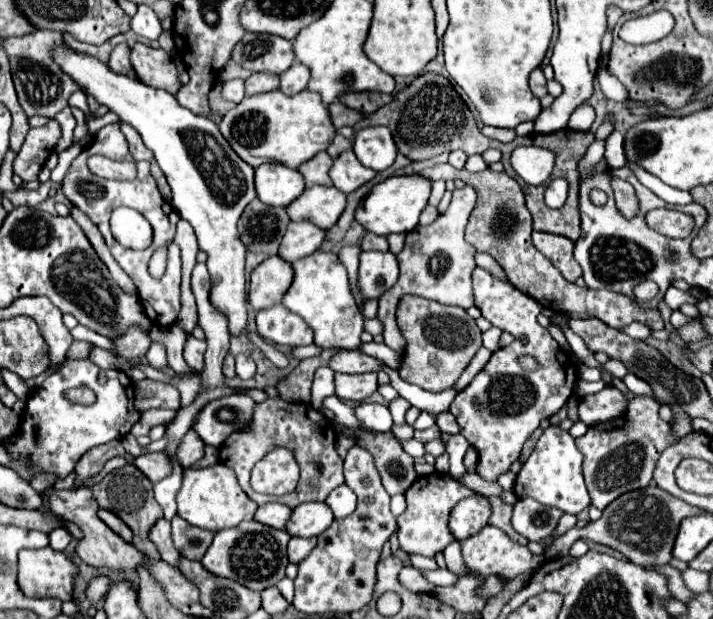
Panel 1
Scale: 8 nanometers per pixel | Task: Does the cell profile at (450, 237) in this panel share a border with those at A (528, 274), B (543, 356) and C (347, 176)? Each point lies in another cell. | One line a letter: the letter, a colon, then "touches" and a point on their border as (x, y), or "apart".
A: touches (469, 215)
B: touches (472, 286)
C: apart

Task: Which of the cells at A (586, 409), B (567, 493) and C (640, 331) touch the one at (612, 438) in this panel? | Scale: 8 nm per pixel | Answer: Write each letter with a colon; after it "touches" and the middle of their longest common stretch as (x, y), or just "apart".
A: touches (612, 419)
B: touches (582, 471)
C: apart

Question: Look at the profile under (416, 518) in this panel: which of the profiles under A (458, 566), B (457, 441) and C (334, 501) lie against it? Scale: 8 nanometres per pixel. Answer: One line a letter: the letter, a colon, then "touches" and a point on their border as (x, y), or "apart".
A: touches (448, 544)
B: touches (453, 476)
C: apart

